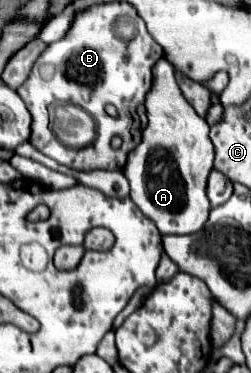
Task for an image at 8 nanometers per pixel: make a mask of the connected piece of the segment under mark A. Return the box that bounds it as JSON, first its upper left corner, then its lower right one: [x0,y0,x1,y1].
[124,58,214,234]

